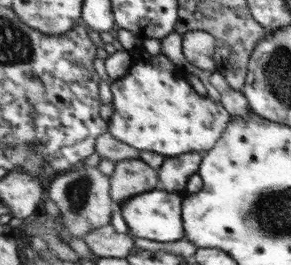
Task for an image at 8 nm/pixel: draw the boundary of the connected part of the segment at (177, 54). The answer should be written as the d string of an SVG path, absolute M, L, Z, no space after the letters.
M175 30L169 34L169 36L160 39L161 52L165 56L168 56L173 62L176 62L177 66L185 68L187 73L194 74L205 87L206 93L209 94L209 98L217 98L217 102L219 102L221 97L210 85L208 80L211 71L197 68L192 62L189 62L183 50L183 41L184 35Z

